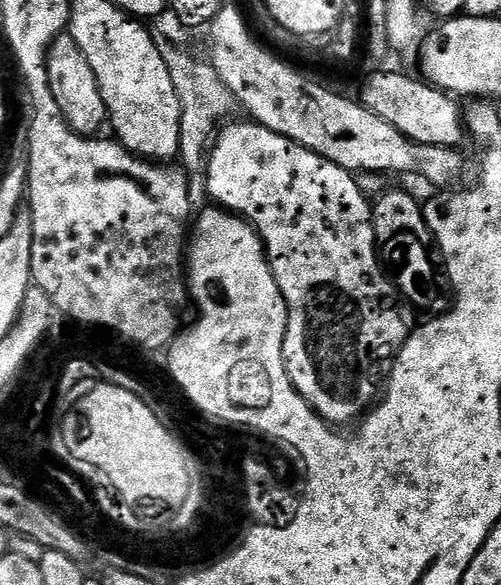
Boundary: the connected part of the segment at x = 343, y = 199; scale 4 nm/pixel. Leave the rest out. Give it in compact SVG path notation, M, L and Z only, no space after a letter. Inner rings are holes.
M243 121L244 123L232 122L225 122L219 128L214 139L214 146L206 155L208 160L206 170L207 198L209 195L215 206L247 219L248 224L256 230L257 235L264 242L264 254L267 255L270 269L278 281L283 306L287 308L286 330L284 332L284 364L294 389L329 425L348 423L351 419L353 421L359 420L377 402L382 380L391 375L392 364L400 356L400 351L404 348L404 342L407 341L410 334L410 327L404 324L404 319L400 316L399 309L396 308L398 295L394 290L393 280L386 274L376 250L376 234L372 224L373 204L370 202L369 196L364 194L364 190L360 187L357 176L353 172L334 165L334 161L326 161L326 157L318 157L318 153L314 153L310 149L306 149L270 129L260 126L259 123L251 121Z

